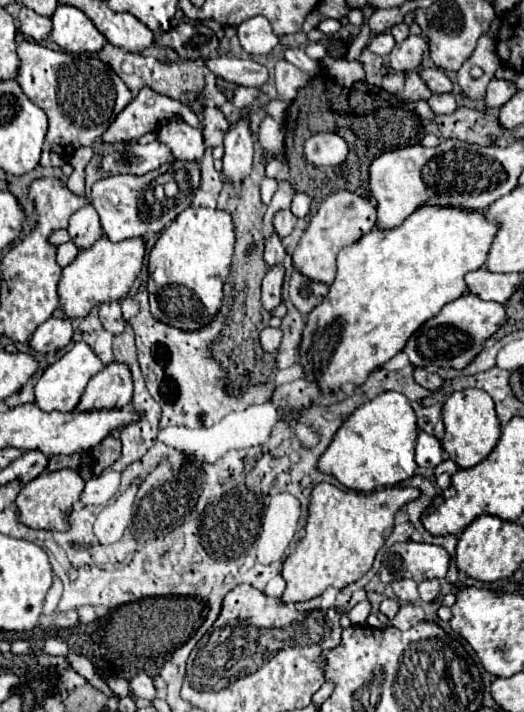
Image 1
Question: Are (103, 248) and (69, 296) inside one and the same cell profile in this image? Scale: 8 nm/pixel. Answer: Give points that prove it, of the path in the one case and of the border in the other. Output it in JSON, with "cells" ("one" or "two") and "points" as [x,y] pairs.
{"cells":"one","points":[[77,270]]}

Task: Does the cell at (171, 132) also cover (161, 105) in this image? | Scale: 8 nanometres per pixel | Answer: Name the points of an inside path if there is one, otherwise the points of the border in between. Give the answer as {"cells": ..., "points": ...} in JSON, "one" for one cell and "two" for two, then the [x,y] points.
{"cells":"two","points":[[157,132],[157,130],[160,130],[160,127],[163,127],[173,119],[183,120],[188,125],[201,129]]}

